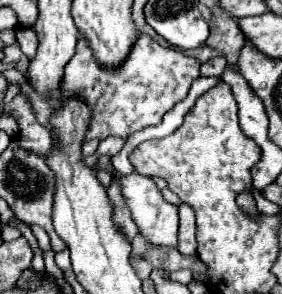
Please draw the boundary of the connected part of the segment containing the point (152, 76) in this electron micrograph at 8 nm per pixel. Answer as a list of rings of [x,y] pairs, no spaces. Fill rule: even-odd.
[[[138,33],[138,37],[142,41],[136,39],[136,43],[132,45],[132,51],[128,53],[128,59],[124,59],[124,63],[118,67],[120,71],[102,71],[104,67],[100,63],[96,63],[96,57],[92,55],[92,49],[88,47],[86,39],[78,41],[76,53],[74,57],[68,61],[66,69],[64,69],[64,77],[62,77],[62,95],[80,95],[92,109],[92,125],[90,131],[86,135],[88,139],[106,139],[110,135],[114,137],[130,137],[132,133],[150,127],[150,125],[158,125],[162,121],[162,115],[166,111],[170,111],[174,107],[174,103],[182,101],[188,95],[188,89],[192,85],[192,81],[200,75],[200,61],[194,57],[184,55],[178,49],[170,49],[170,47],[162,47],[158,41],[154,41],[150,35]]]

